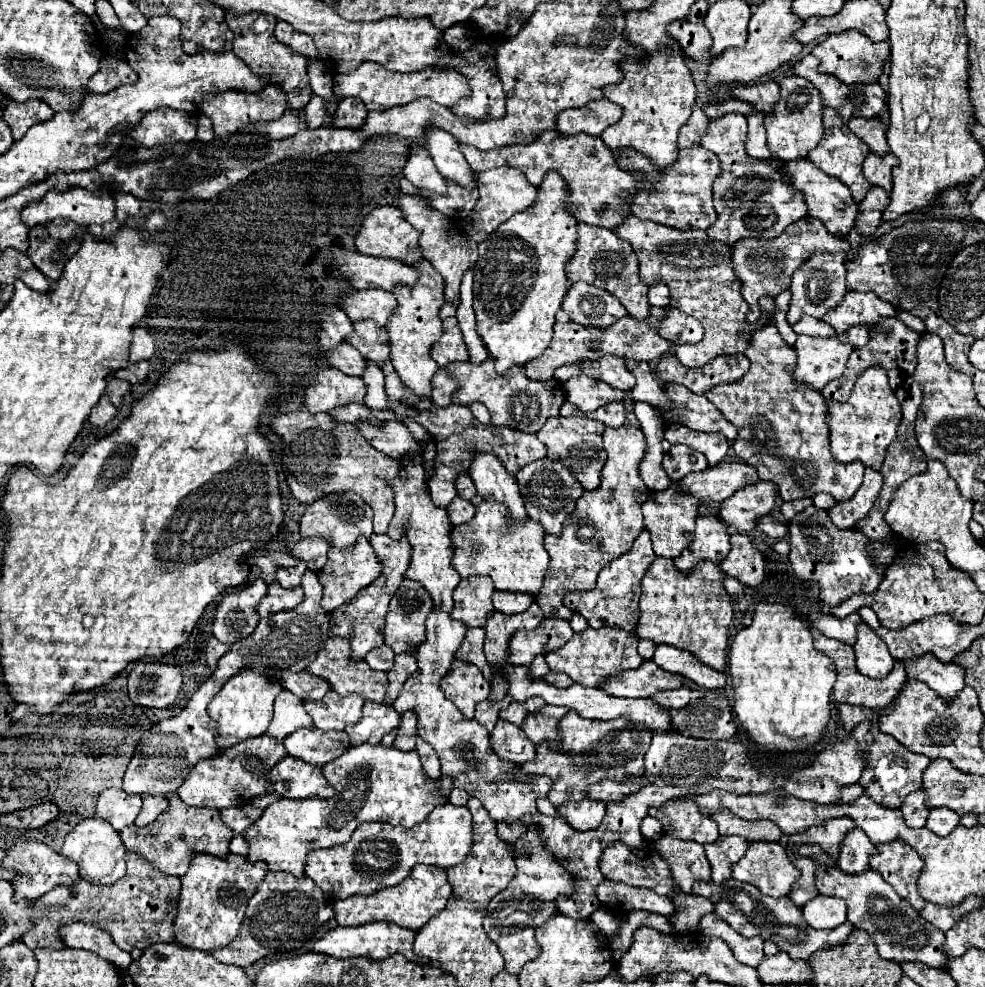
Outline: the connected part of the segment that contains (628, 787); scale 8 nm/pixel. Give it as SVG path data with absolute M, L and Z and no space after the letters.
M635 777L635 779L631 779L629 783L625 781L625 783L617 783L617 781L601 781L601 783L595 783L595 785L591 785L589 789L587 789L587 797L589 799L595 799L595 801L605 801L605 803L609 803L609 801L619 801L619 799L623 799L627 793L631 793L631 791L637 791L639 787L644 787L647 785L647 781L643 779L643 777Z

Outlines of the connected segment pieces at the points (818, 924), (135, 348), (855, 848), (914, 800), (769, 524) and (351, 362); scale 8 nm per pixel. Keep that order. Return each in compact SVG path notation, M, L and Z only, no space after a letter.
M819 895L803 905L803 917L813 929L831 929L847 921L845 901L837 897Z
M137 327L135 329L135 337L131 341L131 353L129 353L129 361L141 361L141 359L151 359L153 357L153 349L155 349L155 341L151 337L151 333L145 327Z
M853 829L843 841L837 867L847 875L861 875L869 871L869 857L875 853L877 847L869 841L869 837L861 829Z
M923 789L911 793L903 805L901 805L901 813L903 813L903 819L909 827L925 827L925 821L929 817L929 809L925 805L925 793Z
M771 515L759 519L757 525L759 525L759 529L763 533L767 533L769 537L777 537L777 539L783 539L787 535L787 529L789 529L789 525L785 521L779 521L779 519L771 517Z
M341 343L337 349L323 351L323 353L335 369L339 369L347 375L363 375L367 369L367 361L349 343Z

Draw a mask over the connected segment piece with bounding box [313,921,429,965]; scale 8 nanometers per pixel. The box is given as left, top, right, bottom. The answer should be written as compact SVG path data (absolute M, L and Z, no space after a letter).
M377 921L371 925L359 925L359 927L335 927L335 929L327 931L327 935L313 945L313 951L325 953L325 955L331 955L337 959L349 959L349 957L361 957L363 955L363 957L371 957L375 961L385 961L387 957L391 957L391 953L403 953L407 959L429 965L427 959L419 959L413 953L413 939L415 939L415 931L403 929L399 925Z

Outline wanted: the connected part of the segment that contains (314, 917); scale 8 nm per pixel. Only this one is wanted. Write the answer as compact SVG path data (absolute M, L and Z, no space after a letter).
M275 871L267 873L259 891L251 897L239 935L229 945L211 951L219 961L233 963L237 967L251 967L259 959L285 955L301 949L301 943L311 939L321 925L335 917L333 907L323 897L323 891L311 883L307 875L295 877L291 873Z

